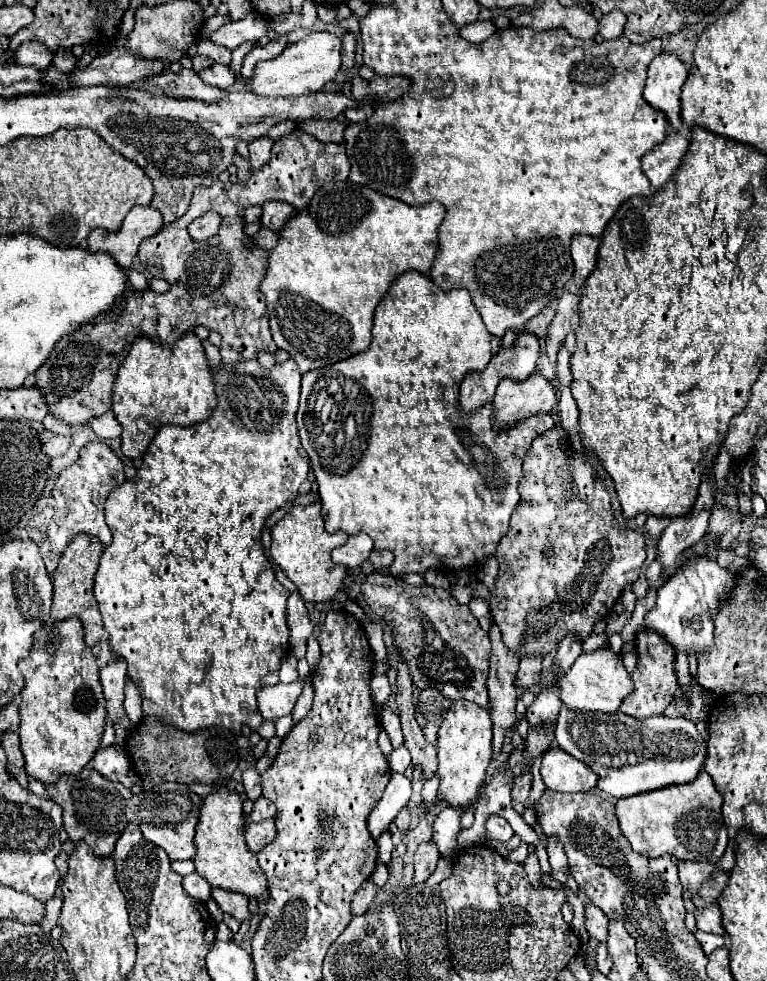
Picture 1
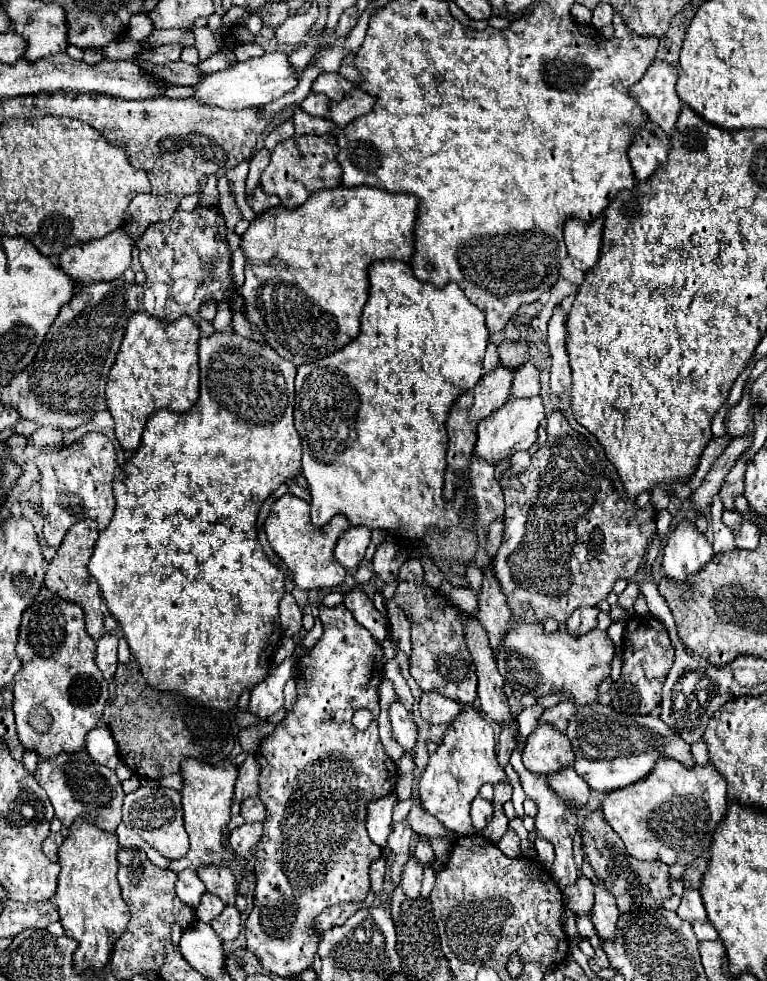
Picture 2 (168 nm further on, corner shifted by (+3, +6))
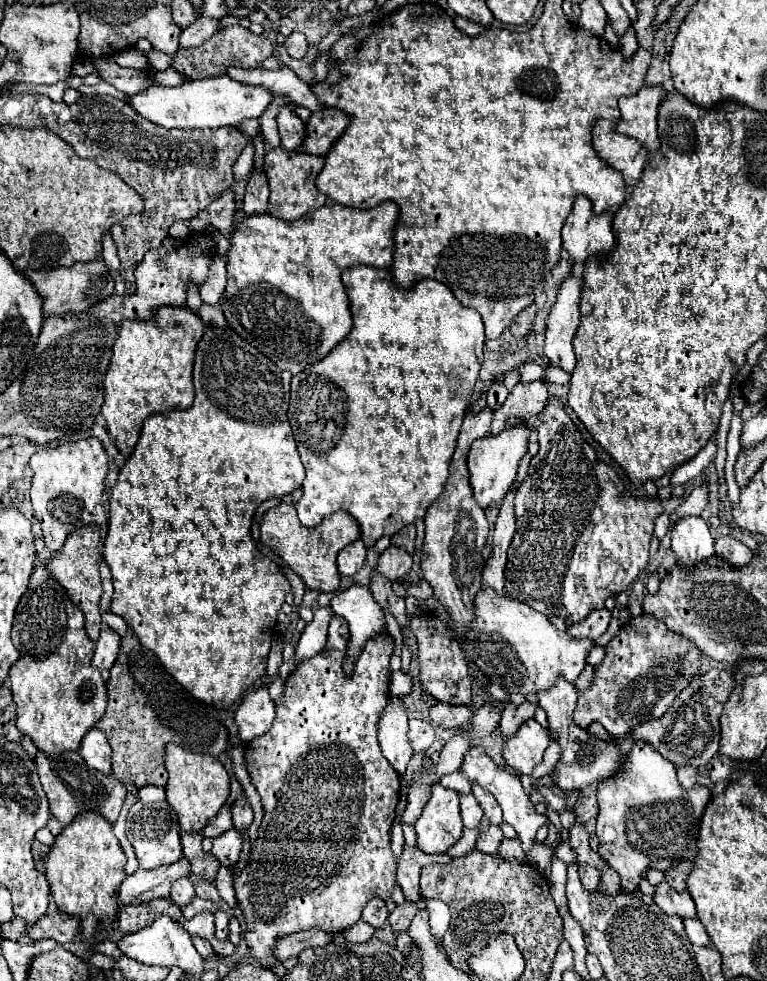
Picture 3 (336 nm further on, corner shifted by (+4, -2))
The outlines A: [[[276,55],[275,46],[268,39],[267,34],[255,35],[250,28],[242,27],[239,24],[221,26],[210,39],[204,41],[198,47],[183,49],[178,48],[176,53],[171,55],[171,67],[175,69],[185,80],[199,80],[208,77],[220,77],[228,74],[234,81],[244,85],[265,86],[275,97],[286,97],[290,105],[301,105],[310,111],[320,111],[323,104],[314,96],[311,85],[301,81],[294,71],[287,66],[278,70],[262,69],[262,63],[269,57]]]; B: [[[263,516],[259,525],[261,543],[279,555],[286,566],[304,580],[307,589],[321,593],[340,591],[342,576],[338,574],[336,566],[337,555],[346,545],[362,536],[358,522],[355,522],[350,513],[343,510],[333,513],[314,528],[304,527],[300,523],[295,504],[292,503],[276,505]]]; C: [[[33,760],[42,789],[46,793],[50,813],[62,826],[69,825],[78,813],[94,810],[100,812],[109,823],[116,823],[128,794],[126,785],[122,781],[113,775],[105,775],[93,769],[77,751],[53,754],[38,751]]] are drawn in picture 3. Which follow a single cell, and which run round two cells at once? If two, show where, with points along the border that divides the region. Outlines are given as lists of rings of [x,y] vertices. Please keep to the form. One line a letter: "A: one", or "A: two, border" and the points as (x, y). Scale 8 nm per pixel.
A: two, border (261, 68), (232, 66), (227, 73)
B: one
C: one

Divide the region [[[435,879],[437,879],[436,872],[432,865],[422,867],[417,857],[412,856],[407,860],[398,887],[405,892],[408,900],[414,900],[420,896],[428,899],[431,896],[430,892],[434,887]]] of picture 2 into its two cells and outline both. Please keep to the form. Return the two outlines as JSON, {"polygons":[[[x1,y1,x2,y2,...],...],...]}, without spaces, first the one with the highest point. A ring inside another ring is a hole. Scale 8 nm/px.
{"polygons":[[[412,856,407,860,398,887,401,887,403,892,405,892,408,900,414,900,416,897,420,897,421,881,423,881,424,877,423,870,424,867,420,865,417,857]],[[428,864,427,866,424,867,423,870,423,881,421,881,422,883,422,887,421,887,421,891,420,891,420,896,423,897,423,899,428,899,430,898,430,892,432,891,434,884,435,884,435,879,437,879,436,877,436,872,435,870,432,868,432,865]]]}

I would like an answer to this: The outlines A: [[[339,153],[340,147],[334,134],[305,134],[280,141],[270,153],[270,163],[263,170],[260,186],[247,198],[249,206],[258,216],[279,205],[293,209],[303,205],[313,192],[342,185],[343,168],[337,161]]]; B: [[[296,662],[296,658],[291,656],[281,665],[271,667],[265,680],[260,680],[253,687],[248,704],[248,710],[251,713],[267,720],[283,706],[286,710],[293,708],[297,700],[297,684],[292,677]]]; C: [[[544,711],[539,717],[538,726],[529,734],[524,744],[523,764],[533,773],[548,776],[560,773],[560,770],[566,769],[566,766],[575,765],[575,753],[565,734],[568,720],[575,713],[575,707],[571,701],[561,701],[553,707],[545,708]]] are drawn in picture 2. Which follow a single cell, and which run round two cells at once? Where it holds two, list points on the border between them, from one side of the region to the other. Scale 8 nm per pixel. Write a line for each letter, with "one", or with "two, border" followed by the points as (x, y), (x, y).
A: two, border (259, 186), (265, 192), (274, 193), (282, 204)
B: two, border (292, 677), (282, 692), (284, 705)
C: two, border (538, 726), (551, 724), (564, 733)

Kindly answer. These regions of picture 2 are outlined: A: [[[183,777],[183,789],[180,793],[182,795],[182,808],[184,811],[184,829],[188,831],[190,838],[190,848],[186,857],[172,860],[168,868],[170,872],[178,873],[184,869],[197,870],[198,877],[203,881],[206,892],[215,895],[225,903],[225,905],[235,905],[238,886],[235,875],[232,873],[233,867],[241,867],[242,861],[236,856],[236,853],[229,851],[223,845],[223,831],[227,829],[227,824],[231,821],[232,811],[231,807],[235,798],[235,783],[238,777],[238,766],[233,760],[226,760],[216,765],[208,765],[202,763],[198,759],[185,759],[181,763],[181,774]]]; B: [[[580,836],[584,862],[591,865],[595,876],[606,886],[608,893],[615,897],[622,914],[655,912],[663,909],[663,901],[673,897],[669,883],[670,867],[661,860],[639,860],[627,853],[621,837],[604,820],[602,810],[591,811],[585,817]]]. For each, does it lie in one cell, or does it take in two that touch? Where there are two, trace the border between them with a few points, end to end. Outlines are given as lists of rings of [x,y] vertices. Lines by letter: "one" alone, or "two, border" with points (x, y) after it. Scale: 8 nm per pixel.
A: two, border (231, 869), (228, 866), (204, 865), (197, 870)
B: one

